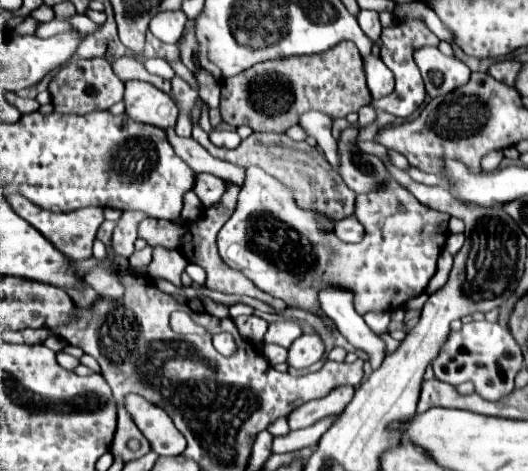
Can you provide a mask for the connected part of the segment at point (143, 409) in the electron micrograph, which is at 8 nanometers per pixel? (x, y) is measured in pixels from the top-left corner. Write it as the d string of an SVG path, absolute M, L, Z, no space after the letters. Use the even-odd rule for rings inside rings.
M127 395L127 409L155 453L181 455L185 451L185 437L177 431L171 417L161 407L151 405L139 395Z

